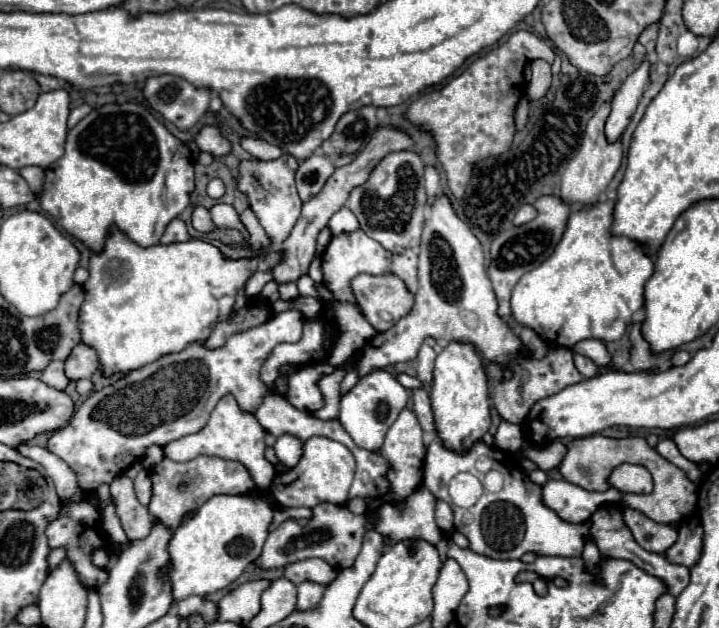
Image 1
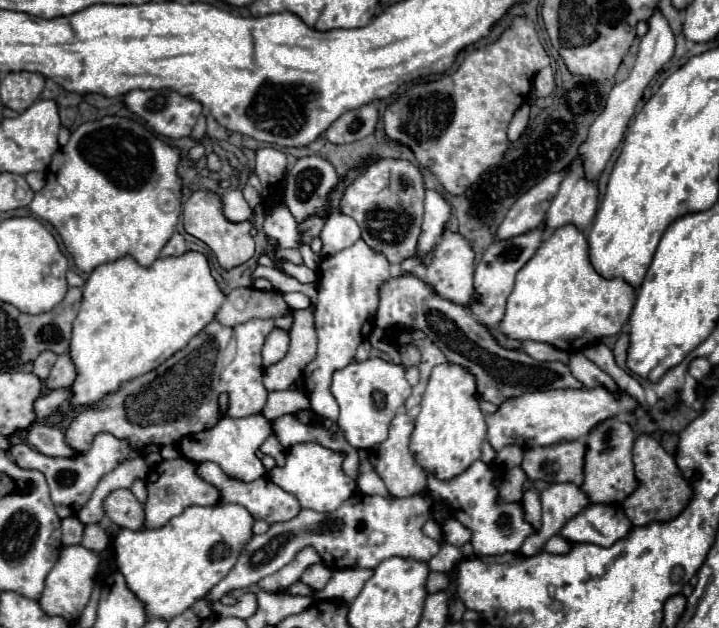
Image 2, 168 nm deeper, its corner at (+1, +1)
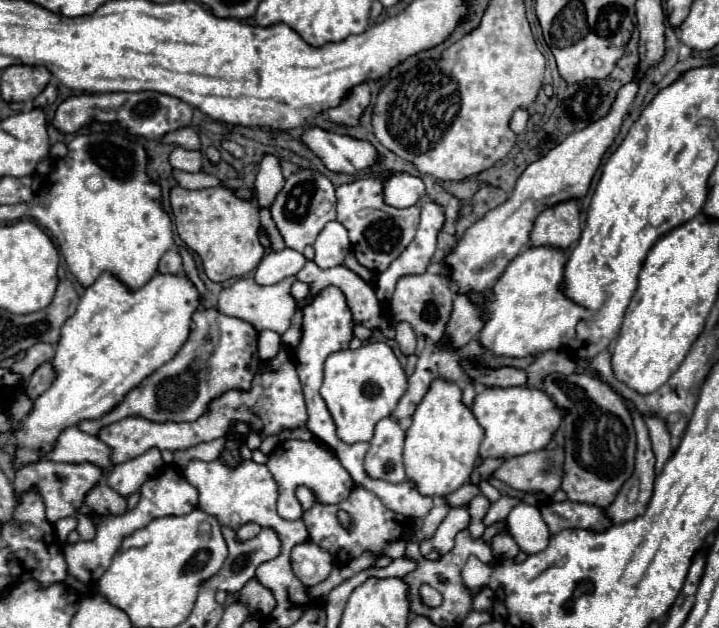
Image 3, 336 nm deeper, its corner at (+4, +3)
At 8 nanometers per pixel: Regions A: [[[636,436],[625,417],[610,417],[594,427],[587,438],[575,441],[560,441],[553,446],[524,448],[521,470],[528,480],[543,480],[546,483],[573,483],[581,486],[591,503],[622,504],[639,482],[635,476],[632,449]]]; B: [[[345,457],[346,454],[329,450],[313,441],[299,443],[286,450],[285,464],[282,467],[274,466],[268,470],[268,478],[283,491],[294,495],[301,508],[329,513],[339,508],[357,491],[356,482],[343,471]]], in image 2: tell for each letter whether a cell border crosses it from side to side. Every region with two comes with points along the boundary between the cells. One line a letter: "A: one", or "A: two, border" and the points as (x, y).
A: two, border (585, 439), (586, 452), (584, 454), (583, 481), (581, 486)
B: one

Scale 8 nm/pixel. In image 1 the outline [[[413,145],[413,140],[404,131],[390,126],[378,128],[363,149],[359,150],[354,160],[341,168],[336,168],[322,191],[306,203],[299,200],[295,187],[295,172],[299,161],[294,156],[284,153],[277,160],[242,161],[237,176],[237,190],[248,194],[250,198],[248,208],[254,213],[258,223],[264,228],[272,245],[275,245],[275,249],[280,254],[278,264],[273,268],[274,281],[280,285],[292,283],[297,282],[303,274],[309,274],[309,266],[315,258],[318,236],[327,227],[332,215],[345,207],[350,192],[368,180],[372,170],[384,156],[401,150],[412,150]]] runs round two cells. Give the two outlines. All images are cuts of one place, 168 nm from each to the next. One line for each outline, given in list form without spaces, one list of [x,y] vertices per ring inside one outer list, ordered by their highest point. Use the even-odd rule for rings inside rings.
[[[390,126],[380,127],[373,132],[373,136],[365,143],[363,149],[359,150],[352,162],[343,165],[341,168],[336,168],[330,179],[326,181],[322,191],[313,196],[313,199],[303,203],[302,214],[300,214],[300,218],[298,218],[285,242],[275,244],[275,249],[280,256],[278,264],[273,268],[274,281],[280,285],[288,282],[292,283],[297,282],[303,274],[309,274],[309,266],[312,259],[315,258],[318,236],[327,227],[332,215],[336,214],[340,208],[345,207],[350,192],[368,180],[372,170],[384,156],[401,150],[412,150],[413,145],[413,140],[404,131],[399,131],[399,129]]]
[[[284,153],[277,160],[260,161],[246,160],[240,163],[240,172],[237,176],[237,190],[248,194],[250,204],[247,204],[261,224],[272,245],[285,242],[290,231],[300,218],[303,203],[299,200],[295,187],[295,172],[298,169],[298,160],[290,154]]]

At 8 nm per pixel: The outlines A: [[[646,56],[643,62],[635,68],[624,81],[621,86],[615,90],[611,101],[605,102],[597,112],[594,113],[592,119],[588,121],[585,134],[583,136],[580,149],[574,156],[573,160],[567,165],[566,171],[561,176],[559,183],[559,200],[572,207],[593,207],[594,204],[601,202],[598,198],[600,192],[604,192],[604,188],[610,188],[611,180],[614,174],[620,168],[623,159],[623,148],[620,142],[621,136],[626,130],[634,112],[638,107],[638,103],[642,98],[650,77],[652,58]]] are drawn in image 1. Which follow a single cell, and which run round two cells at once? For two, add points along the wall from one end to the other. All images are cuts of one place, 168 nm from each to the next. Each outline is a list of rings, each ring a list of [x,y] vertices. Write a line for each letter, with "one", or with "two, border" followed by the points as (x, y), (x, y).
A: two, border (611, 101), (609, 113), (605, 117), (602, 131), (605, 139), (610, 143), (619, 141)

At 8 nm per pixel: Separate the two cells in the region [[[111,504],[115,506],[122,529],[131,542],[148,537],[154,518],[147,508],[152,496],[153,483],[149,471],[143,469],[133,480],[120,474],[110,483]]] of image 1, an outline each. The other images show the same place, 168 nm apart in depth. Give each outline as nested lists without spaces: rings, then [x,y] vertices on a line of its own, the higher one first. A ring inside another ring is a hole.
[[[143,469],[138,472],[136,478],[133,479],[134,490],[138,501],[148,507],[152,496],[153,483],[149,476],[149,471]]]
[[[120,474],[110,483],[111,504],[115,506],[116,515],[120,519],[122,529],[131,542],[148,537],[154,518],[149,509],[136,497],[134,483],[126,474]]]

